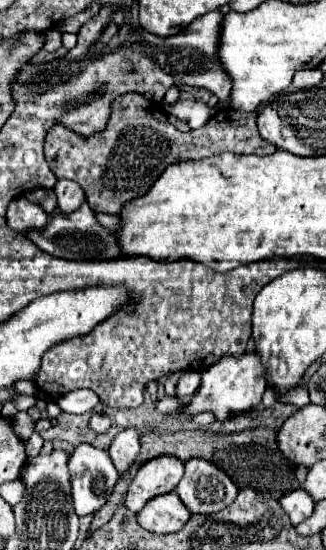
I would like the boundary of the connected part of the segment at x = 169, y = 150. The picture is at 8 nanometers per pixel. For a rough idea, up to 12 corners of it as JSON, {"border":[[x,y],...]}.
{"border":[[120,96],[106,130],[46,136],[58,178],[120,214],[166,166],[274,154],[256,112],[174,128],[160,104]]}

